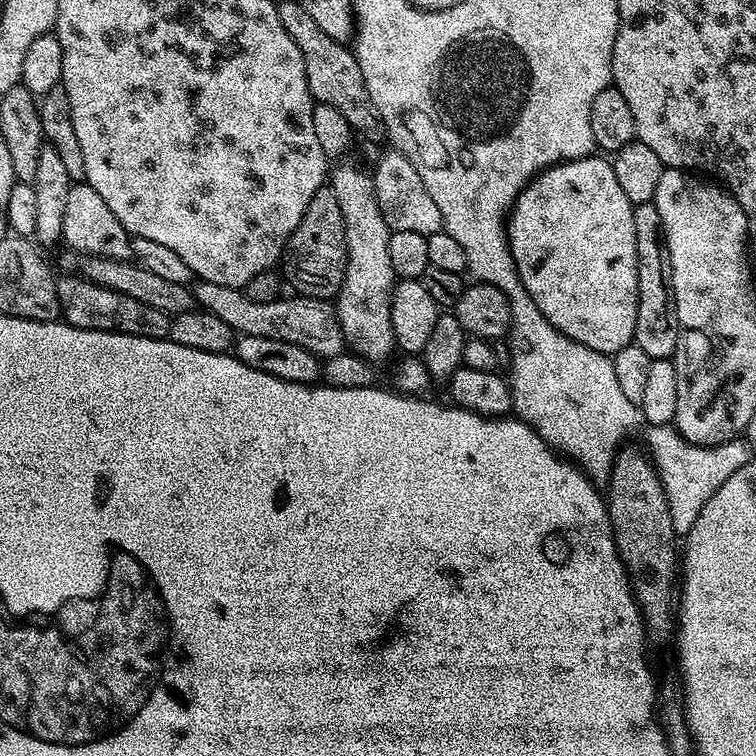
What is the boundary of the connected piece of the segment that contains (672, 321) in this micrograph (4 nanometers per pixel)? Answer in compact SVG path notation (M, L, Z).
M655 202L638 204L634 207L634 246L638 266L638 318L634 343L642 350L646 350L652 361L667 360L676 355L681 330L676 325L676 301L672 299L672 263L668 253L668 243L662 226L662 214L658 214L658 206Z

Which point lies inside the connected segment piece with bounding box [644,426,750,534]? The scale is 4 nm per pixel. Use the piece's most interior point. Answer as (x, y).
(690, 473)

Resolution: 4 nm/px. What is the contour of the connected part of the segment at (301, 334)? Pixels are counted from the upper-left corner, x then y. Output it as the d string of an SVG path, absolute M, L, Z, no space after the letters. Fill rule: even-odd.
M200 280L195 285L196 303L201 309L226 322L233 333L240 336L274 338L278 342L290 342L310 350L317 358L339 356L345 351L346 343L335 307L329 301L316 300L313 296L297 295L289 300L277 299L272 302L254 302L241 289L218 286L218 282Z

